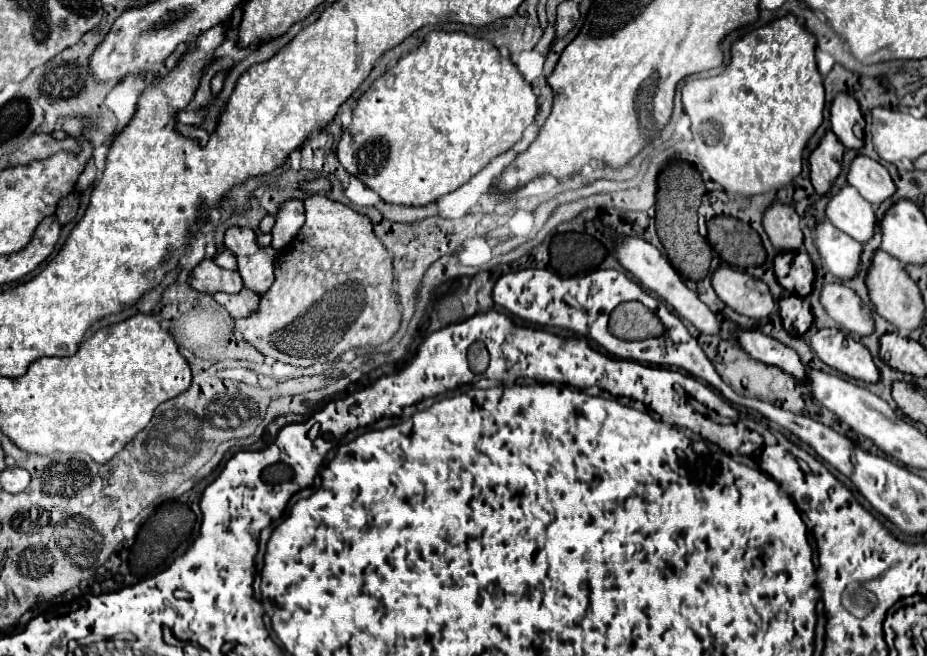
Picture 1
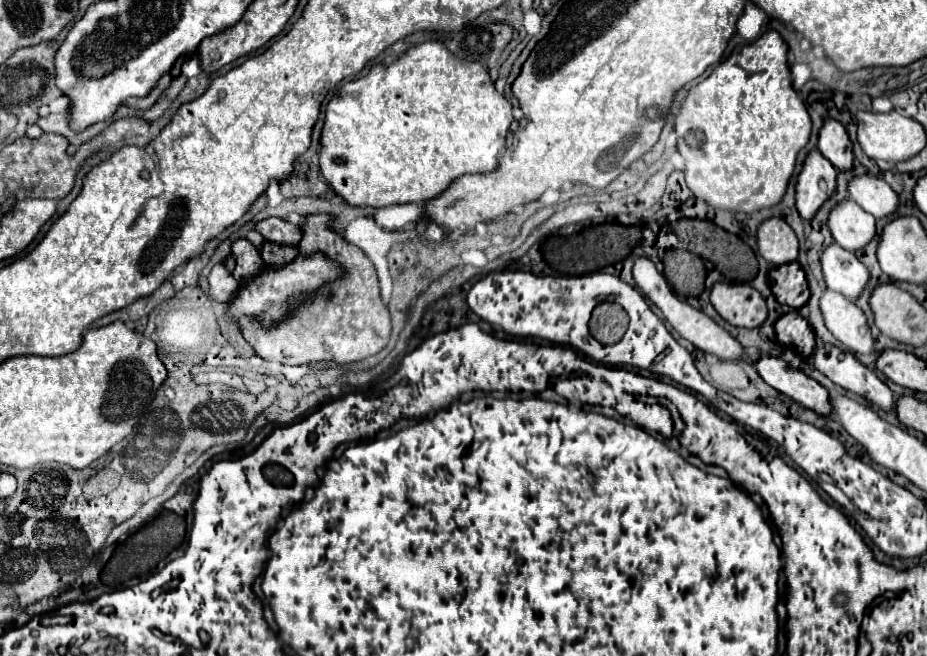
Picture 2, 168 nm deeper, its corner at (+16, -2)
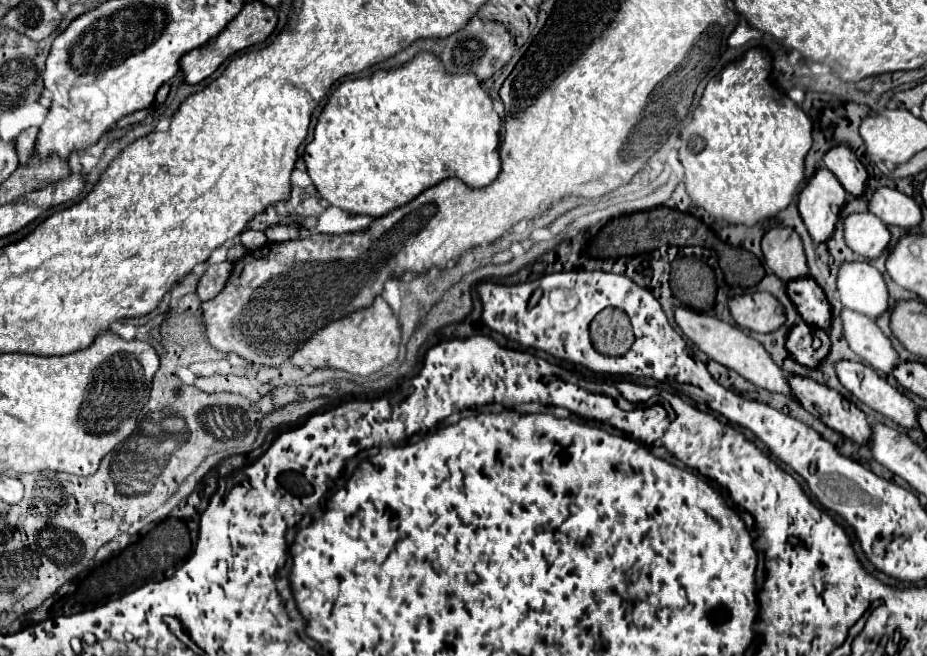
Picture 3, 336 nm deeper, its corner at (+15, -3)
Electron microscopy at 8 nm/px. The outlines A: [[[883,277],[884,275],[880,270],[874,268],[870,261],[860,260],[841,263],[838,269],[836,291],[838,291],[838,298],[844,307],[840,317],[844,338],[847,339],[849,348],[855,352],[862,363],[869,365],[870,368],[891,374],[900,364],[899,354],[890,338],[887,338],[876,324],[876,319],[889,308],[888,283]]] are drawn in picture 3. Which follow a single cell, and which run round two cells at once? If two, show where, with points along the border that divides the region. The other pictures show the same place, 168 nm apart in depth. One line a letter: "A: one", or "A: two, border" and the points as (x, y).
A: two, border (844, 307), (858, 311), (875, 320)

